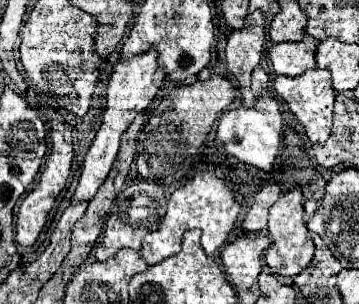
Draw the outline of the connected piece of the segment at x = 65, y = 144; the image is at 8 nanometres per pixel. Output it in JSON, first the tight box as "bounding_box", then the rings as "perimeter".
{"bounding_box":[16,131,74,245],"perimeter":[[[54,131],[54,133],[52,133],[50,157],[48,157],[46,167],[44,167],[44,171],[42,171],[42,175],[40,175],[40,183],[38,183],[38,187],[36,187],[34,191],[30,191],[30,193],[24,197],[24,201],[22,201],[20,209],[18,209],[16,241],[18,241],[20,245],[32,245],[32,243],[38,239],[38,235],[40,235],[44,223],[46,223],[46,217],[48,217],[48,213],[50,213],[50,209],[52,209],[52,205],[54,205],[54,201],[56,201],[56,197],[58,197],[60,191],[66,187],[66,179],[68,179],[70,167],[72,167],[72,155],[74,155],[74,153],[72,153],[72,139],[70,139],[70,135],[66,135],[66,133],[62,133],[62,131]]]}

